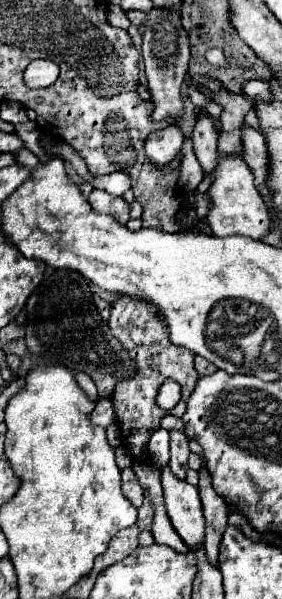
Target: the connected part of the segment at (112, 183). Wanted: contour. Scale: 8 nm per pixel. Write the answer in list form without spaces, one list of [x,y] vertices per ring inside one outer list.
[[[110,173],[106,177],[94,177],[88,175],[86,181],[94,187],[94,189],[102,189],[108,191],[112,195],[122,195],[126,189],[132,187],[132,177],[128,173]]]

